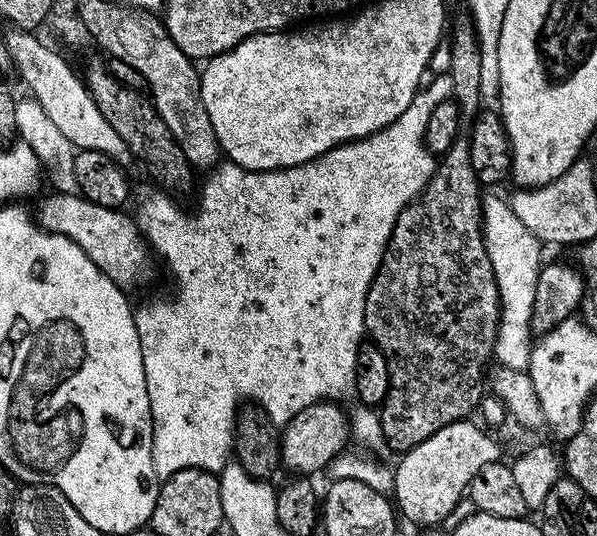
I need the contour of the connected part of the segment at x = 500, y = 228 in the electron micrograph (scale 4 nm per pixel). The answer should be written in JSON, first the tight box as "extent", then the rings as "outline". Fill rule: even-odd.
{"extent":[482,194,544,372],"outline":[[[490,194],[483,195],[482,198],[482,237],[488,250],[488,258],[492,262],[502,307],[494,350],[498,354],[506,352],[505,367],[521,372],[530,367],[530,319],[532,302],[536,300],[536,278],[544,263],[544,245],[534,237],[532,230],[528,230],[528,226],[524,226],[524,222],[520,222],[520,218],[516,218],[516,214],[512,214],[509,203],[503,197],[501,200],[500,197]]]}

